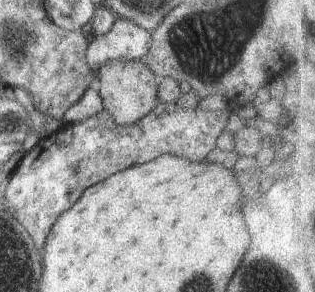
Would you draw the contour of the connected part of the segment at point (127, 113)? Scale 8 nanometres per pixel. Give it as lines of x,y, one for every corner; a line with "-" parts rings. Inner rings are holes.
119,58
105,62
96,72
97,90
102,104
114,120
121,125
137,123
145,117
159,102
158,85
161,77
155,75
142,60

